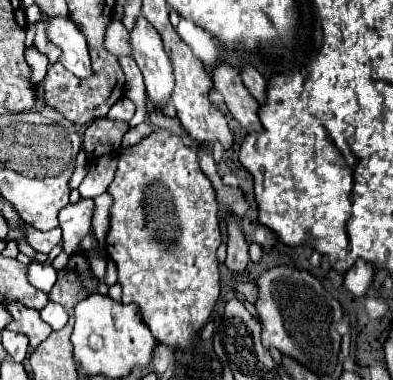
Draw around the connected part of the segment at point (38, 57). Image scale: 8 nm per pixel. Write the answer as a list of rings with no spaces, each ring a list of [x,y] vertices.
[[[27,50],[25,52],[25,60],[27,60],[27,64],[29,64],[29,68],[31,68],[31,76],[29,76],[29,86],[31,88],[37,88],[39,86],[39,82],[41,82],[41,78],[45,76],[45,72],[47,72],[47,62],[45,62],[45,56],[43,54],[37,54],[35,50]]]

